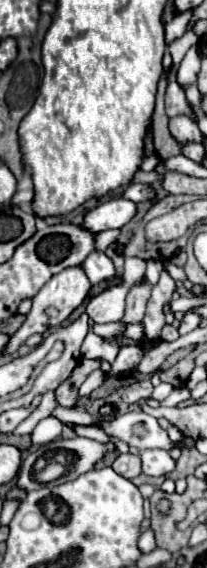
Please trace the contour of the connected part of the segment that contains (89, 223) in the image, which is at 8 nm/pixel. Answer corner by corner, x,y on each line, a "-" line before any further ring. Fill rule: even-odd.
113,198
113,200
105,200
99,206
95,206
93,210
89,210
83,216
81,228
91,234
99,234
103,230
125,226
133,216
135,216
135,202
129,202
123,198

